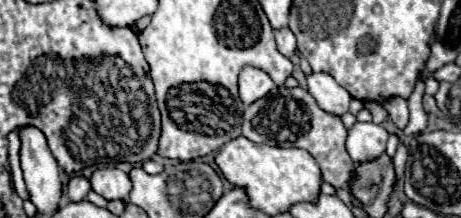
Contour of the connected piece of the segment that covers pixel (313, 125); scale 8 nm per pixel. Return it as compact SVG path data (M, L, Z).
M297 86L273 90L265 98L249 104L243 120L243 136L251 142L281 148L305 148L317 160L325 182L333 184L335 188L351 190L351 172L355 172L355 164L345 152L347 128L339 116L323 112L305 88Z

